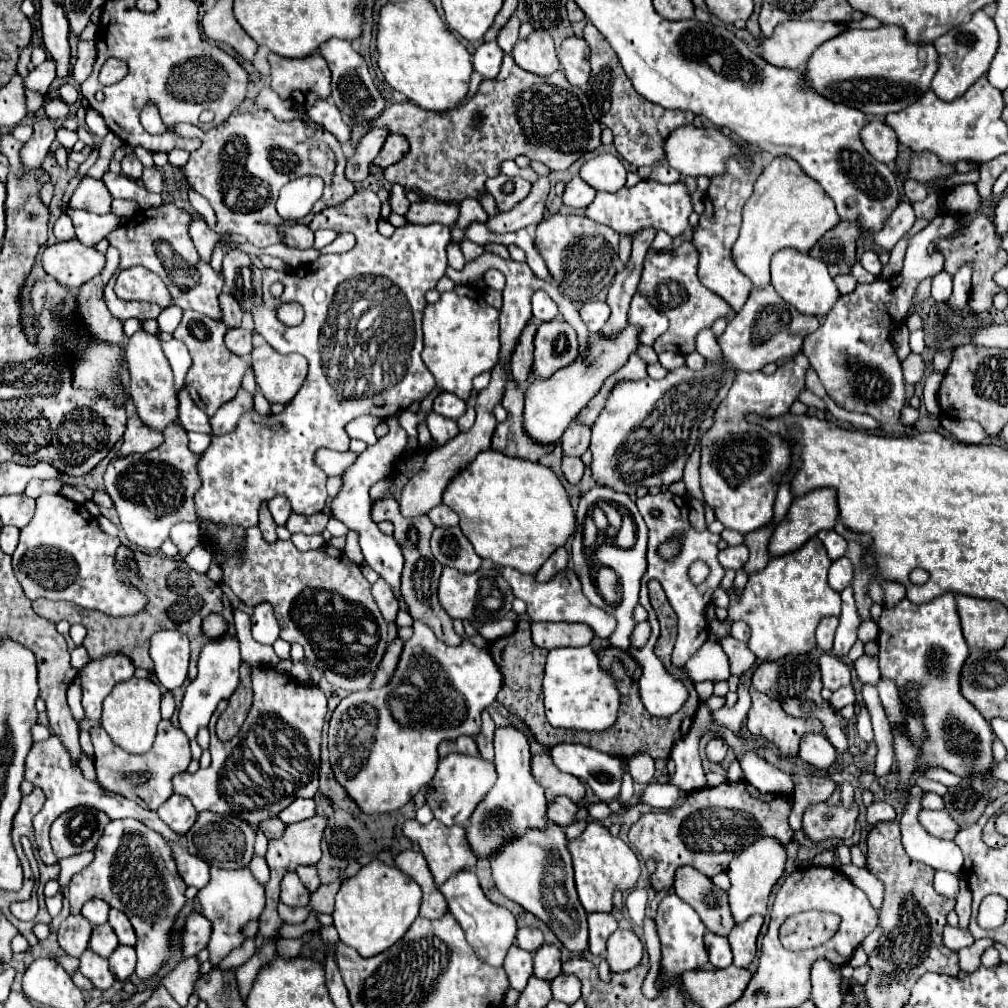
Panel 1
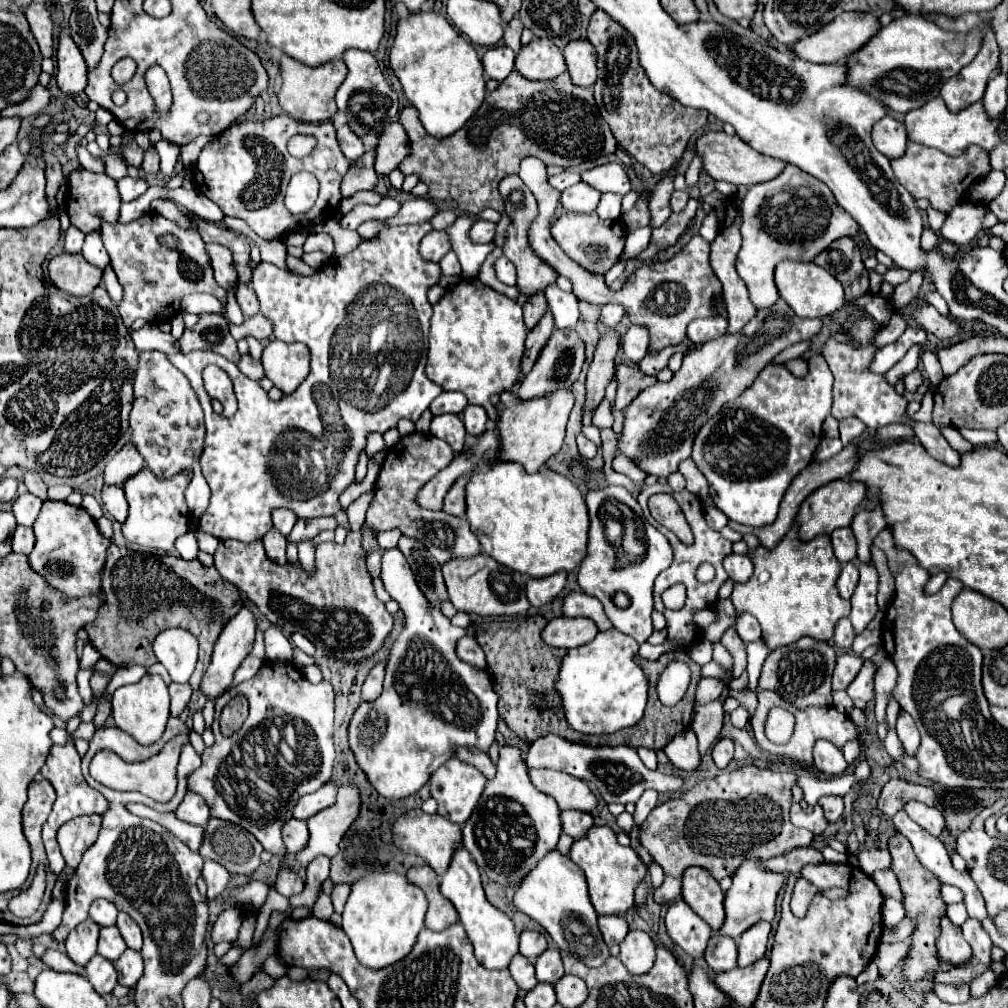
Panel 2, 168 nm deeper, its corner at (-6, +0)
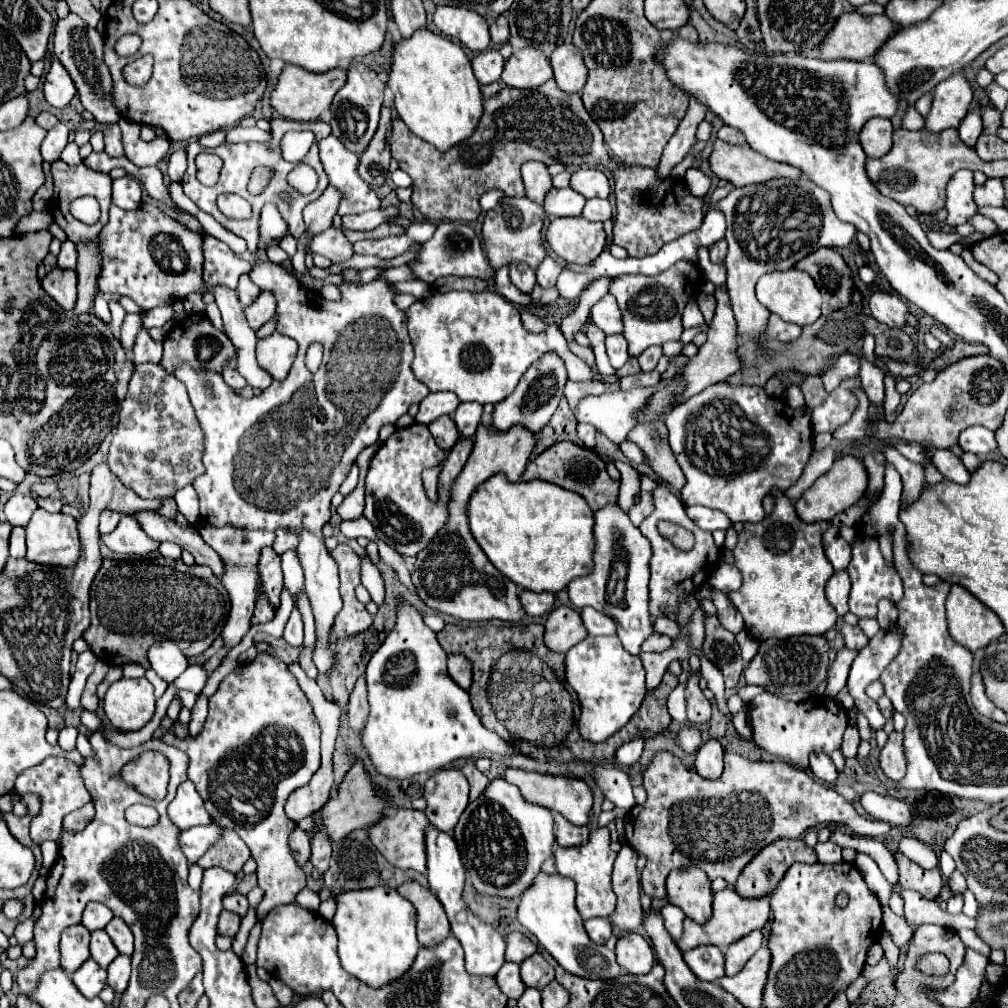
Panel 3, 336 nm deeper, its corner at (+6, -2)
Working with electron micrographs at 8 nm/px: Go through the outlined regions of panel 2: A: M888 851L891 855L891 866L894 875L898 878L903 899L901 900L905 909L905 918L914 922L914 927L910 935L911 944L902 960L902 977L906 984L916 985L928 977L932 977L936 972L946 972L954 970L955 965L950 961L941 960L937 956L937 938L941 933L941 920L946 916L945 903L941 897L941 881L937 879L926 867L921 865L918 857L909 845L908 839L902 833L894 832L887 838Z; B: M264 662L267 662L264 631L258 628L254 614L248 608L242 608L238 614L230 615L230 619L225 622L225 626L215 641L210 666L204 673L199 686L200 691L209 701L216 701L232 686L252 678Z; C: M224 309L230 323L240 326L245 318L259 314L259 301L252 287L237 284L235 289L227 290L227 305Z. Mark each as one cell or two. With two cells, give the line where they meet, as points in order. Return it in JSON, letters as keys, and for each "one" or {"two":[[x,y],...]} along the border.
{"A":"one","B":{"two":[[257,627],[249,653],[241,661],[233,674],[232,685]]},"C":{"two":[[235,289],[235,300],[245,317]]}}

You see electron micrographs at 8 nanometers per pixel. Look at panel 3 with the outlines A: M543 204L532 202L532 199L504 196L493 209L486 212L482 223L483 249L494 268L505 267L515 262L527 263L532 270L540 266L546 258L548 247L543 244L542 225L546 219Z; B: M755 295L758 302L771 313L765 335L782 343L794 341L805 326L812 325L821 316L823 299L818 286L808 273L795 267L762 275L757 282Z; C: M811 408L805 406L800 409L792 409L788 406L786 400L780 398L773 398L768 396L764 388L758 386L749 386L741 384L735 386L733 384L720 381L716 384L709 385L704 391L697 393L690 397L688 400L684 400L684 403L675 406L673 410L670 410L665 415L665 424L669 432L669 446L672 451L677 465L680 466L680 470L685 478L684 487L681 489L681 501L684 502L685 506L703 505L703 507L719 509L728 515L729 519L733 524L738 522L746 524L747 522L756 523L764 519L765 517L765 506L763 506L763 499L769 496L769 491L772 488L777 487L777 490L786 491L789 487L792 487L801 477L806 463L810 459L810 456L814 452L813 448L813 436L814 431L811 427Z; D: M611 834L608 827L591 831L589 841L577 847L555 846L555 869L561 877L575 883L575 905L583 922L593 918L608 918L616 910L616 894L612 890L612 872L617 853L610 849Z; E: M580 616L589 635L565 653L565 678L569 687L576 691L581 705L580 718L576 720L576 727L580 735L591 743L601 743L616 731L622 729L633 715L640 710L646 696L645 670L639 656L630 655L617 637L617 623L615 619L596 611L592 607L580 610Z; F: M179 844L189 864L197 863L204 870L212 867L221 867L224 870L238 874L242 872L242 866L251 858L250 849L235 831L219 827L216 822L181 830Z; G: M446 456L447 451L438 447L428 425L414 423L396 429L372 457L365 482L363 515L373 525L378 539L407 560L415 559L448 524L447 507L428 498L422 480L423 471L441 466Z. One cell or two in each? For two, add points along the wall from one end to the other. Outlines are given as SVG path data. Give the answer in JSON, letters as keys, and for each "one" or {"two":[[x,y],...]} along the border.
{"A":"one","B":{"two":[[771,314],[775,313],[784,320],[793,322],[802,328]]},"C":"one","D":"one","E":{"two":[[589,634],[594,636],[616,634]]},"F":{"two":[[223,828],[220,838],[197,862]]},"G":"one"}

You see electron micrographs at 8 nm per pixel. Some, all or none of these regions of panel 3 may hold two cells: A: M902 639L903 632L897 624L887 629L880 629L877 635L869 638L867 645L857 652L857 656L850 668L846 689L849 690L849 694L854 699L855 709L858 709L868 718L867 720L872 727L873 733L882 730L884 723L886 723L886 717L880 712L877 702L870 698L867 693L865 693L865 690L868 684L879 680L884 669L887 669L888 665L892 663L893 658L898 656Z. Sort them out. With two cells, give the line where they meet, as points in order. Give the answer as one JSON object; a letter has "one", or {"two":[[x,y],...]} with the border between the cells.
{"A":"one"}

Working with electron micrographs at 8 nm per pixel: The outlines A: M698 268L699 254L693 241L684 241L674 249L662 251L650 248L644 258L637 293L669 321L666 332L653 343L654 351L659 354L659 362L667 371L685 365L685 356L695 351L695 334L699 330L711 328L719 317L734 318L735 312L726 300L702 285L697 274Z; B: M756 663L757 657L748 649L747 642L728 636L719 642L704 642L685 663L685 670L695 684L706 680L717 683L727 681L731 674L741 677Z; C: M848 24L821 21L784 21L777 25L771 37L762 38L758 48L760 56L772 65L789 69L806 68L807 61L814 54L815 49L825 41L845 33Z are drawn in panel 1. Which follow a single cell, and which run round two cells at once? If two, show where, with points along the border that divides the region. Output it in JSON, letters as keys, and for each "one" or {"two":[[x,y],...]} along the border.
{"A":{"two":[[659,354],[666,349],[673,349],[678,350],[684,356]]},"B":{"two":[[719,642],[728,661],[728,670],[731,673]]},"C":"one"}

